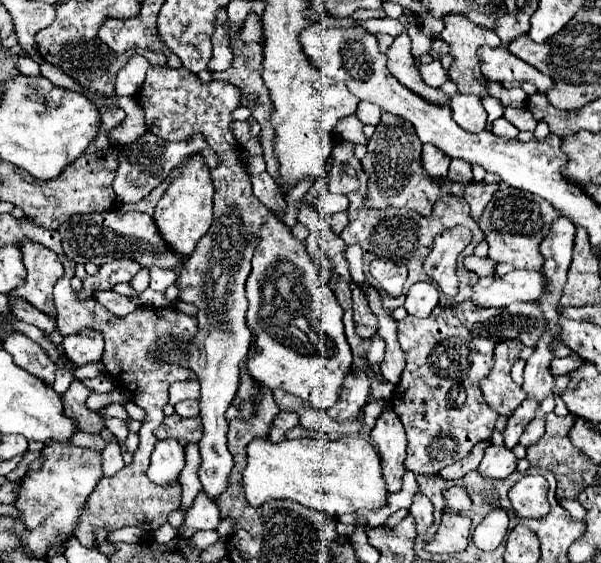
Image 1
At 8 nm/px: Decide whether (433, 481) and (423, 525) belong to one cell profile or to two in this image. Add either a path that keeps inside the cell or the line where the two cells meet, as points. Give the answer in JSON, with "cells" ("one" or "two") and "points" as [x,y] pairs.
{"cells":"two","points":[[419,492],[423,493],[423,495],[426,495],[431,500],[431,503],[433,504],[434,508]]}

